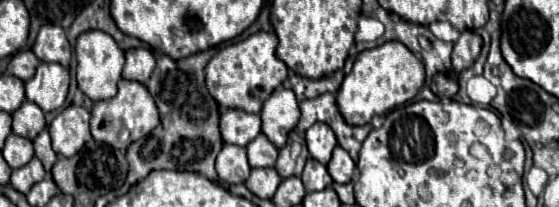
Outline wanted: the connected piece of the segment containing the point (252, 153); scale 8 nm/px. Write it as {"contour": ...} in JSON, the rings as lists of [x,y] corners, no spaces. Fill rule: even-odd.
{"contour":[[[264,134],[256,136],[246,146],[246,152],[248,152],[248,164],[252,168],[270,168],[276,164],[278,158],[278,148]]]}

